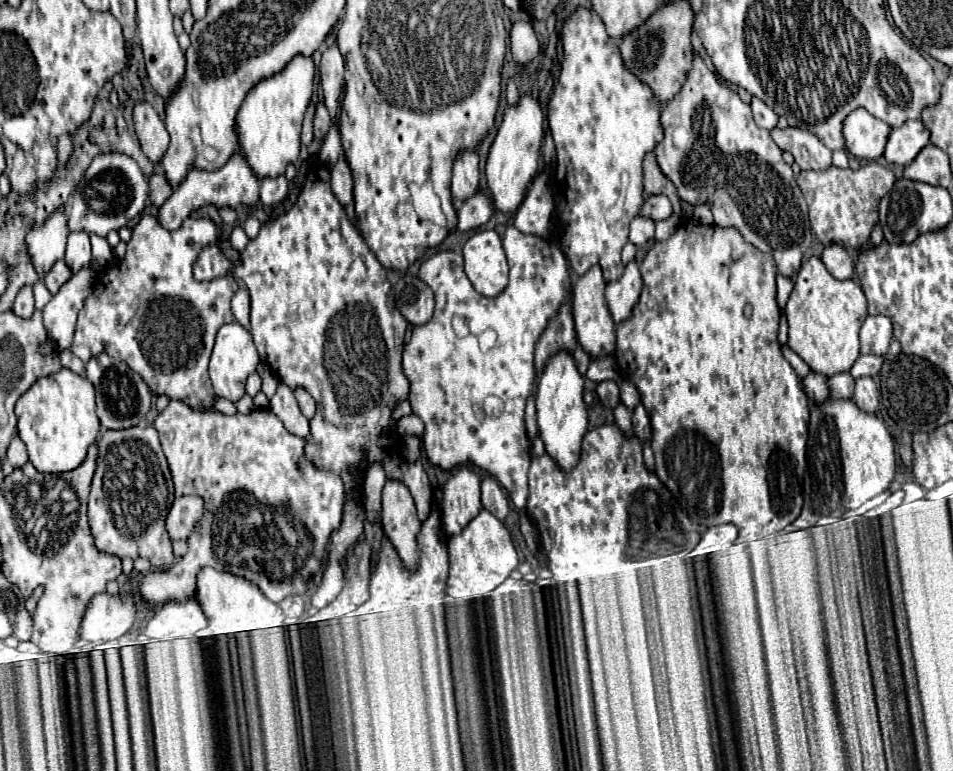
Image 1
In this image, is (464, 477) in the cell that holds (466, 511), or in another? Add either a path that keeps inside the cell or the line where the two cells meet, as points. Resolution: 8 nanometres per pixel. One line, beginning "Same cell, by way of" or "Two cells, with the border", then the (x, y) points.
Same cell, by way of (464, 510), (462, 500), (459, 491)

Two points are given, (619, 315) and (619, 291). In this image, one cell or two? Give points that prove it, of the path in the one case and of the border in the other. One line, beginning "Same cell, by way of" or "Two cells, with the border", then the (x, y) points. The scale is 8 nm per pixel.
Same cell, by way of (613, 302)

